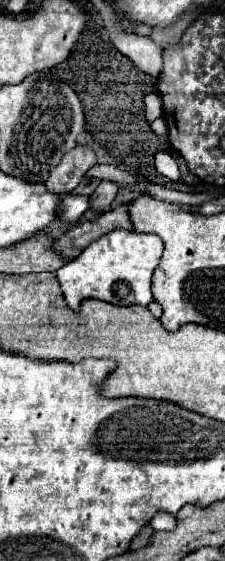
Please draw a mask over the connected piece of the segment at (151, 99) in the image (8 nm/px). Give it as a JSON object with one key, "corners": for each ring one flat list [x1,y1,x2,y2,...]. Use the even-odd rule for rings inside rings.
{"corners":[[148,94,144,98,144,106,146,106,146,120,148,122,154,122,156,118,160,118,164,112,162,112,162,100,158,94]]}

